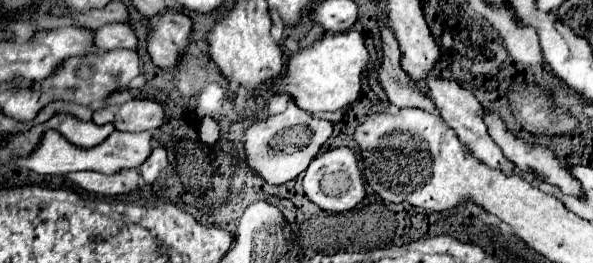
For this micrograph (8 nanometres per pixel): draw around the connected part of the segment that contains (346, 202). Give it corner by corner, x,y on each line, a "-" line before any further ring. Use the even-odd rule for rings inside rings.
334,148
334,150
328,150
328,152
316,156
310,162
310,166
306,168
302,188
304,188
306,198
326,212
352,210
364,198
364,182
362,182
362,172
358,166
356,150

